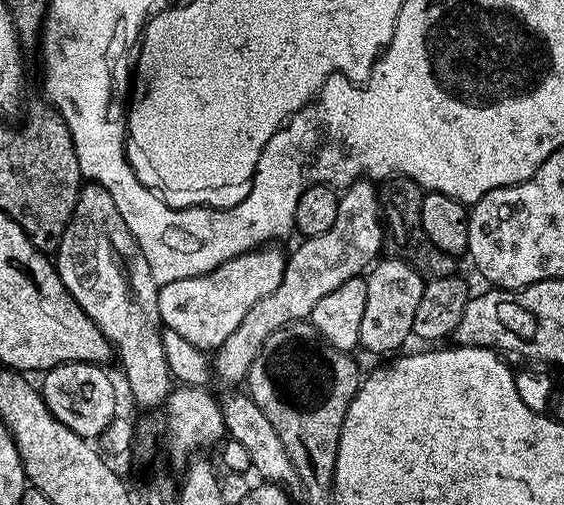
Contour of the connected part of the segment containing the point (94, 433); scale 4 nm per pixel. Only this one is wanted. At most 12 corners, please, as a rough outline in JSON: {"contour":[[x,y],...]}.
{"contour":[[63,362],[39,386],[71,432],[100,439],[118,413],[113,382]]}

